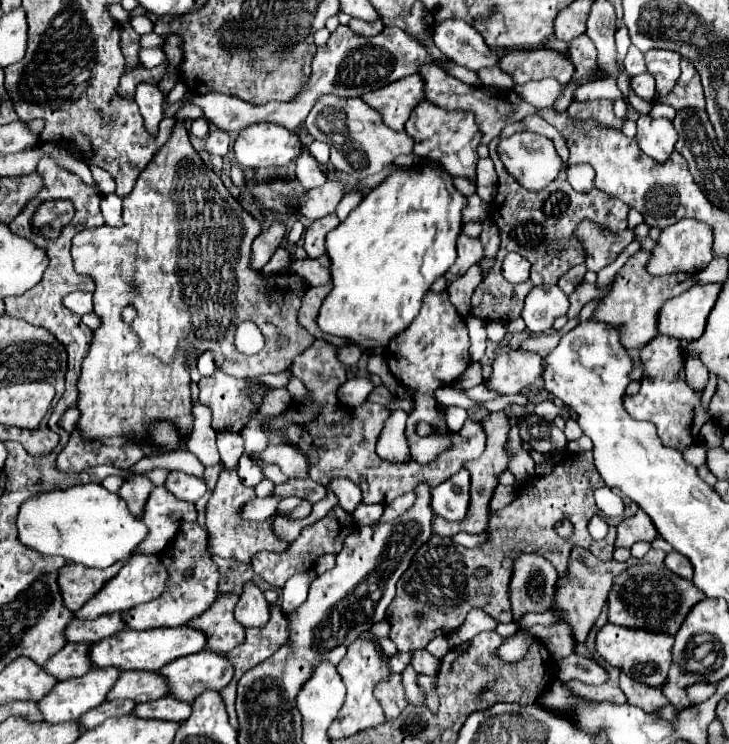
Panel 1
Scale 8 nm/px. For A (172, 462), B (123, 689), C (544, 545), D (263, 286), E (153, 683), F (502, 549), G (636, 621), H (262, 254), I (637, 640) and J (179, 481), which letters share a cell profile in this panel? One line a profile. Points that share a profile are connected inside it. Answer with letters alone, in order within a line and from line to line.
A
B E
C F
D
G
H
I
J

